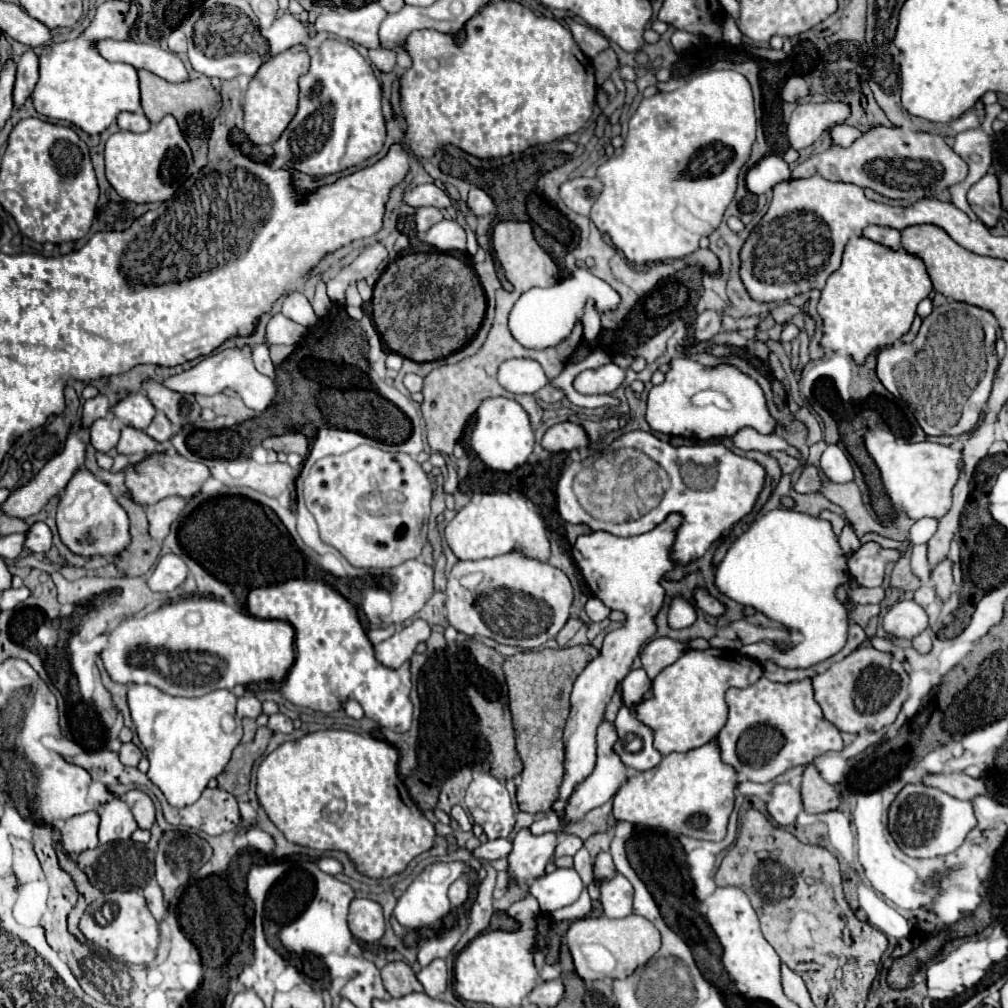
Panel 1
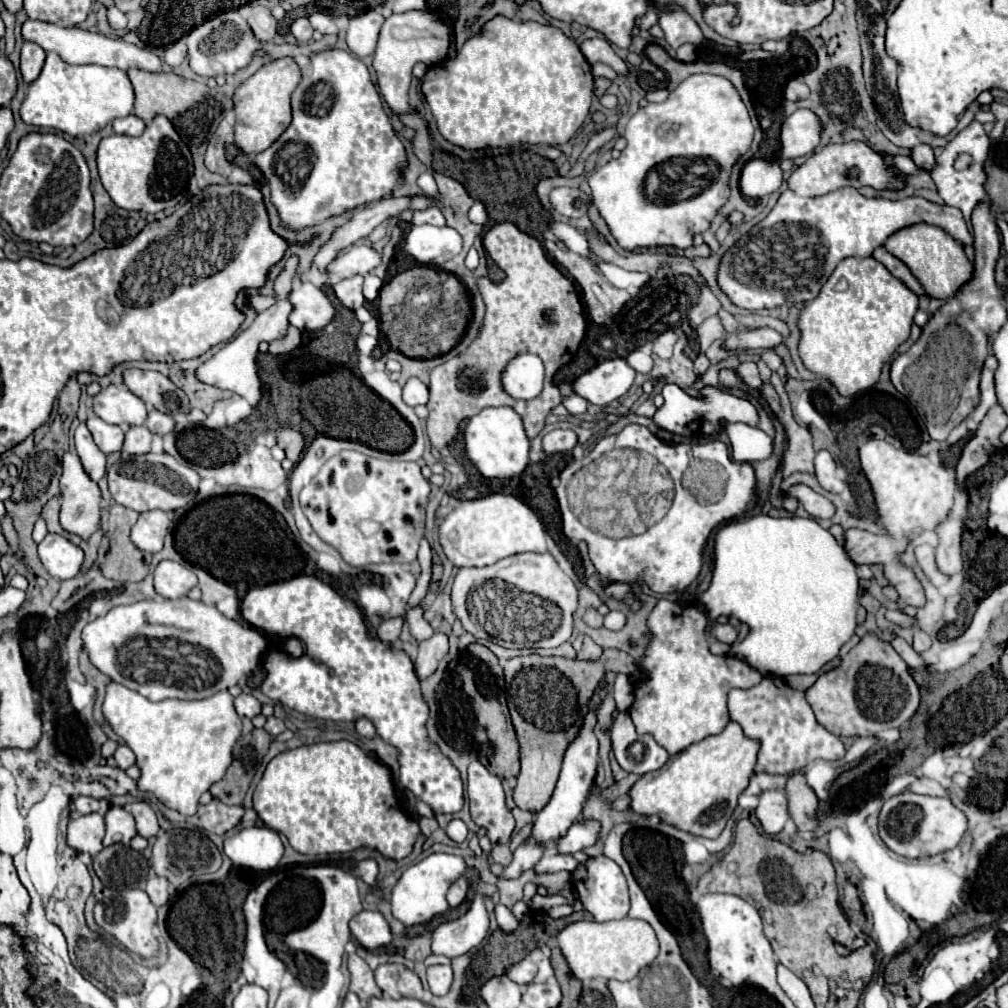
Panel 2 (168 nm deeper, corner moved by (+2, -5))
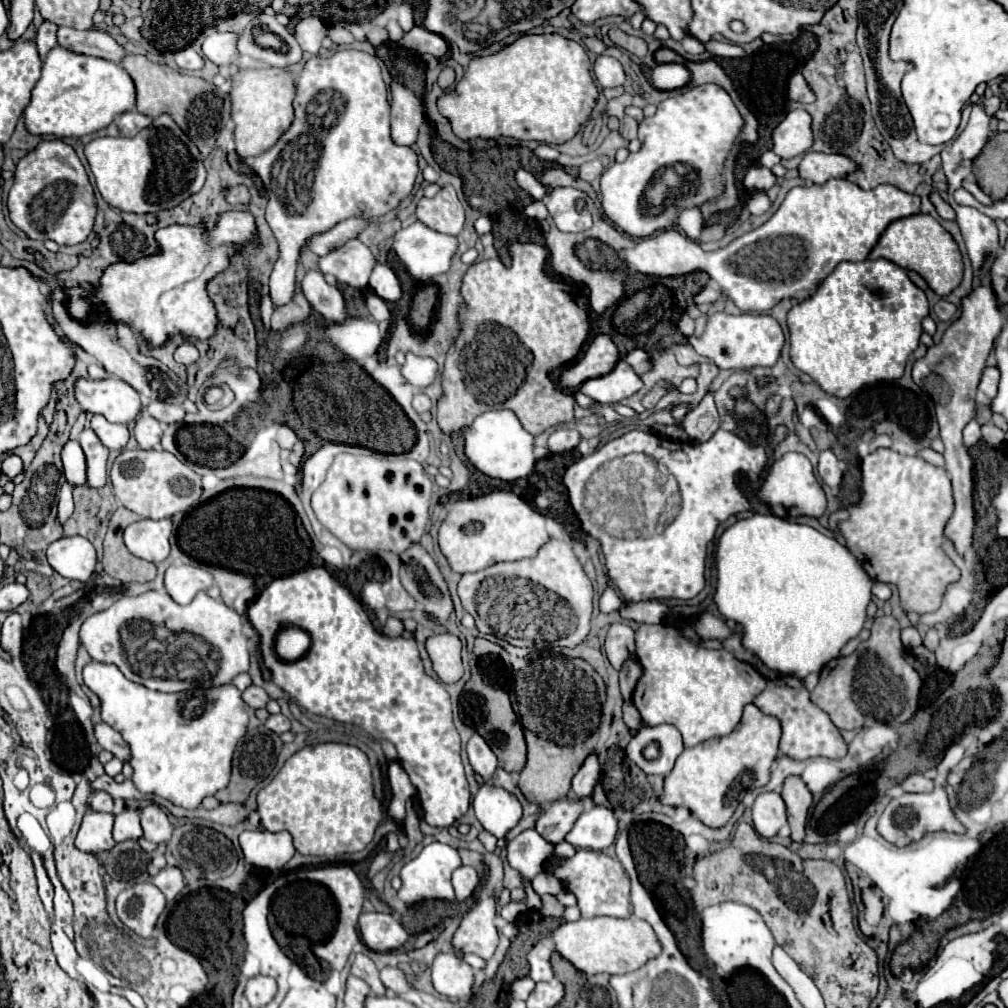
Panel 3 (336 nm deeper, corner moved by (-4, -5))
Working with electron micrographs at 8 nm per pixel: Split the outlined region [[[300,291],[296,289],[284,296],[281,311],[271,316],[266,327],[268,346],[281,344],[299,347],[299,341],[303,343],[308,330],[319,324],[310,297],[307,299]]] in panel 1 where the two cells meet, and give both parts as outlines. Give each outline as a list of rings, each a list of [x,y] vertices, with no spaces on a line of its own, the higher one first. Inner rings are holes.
[[[296,289],[290,295],[284,296],[281,314],[285,315],[290,321],[294,321],[305,328],[314,328],[319,324],[319,320],[313,312],[311,299],[300,293],[301,289]]]
[[[277,312],[271,316],[271,320],[266,328],[266,342],[268,346],[281,344],[299,347],[299,341],[303,343],[309,330],[303,327],[303,325],[290,321],[281,312]]]

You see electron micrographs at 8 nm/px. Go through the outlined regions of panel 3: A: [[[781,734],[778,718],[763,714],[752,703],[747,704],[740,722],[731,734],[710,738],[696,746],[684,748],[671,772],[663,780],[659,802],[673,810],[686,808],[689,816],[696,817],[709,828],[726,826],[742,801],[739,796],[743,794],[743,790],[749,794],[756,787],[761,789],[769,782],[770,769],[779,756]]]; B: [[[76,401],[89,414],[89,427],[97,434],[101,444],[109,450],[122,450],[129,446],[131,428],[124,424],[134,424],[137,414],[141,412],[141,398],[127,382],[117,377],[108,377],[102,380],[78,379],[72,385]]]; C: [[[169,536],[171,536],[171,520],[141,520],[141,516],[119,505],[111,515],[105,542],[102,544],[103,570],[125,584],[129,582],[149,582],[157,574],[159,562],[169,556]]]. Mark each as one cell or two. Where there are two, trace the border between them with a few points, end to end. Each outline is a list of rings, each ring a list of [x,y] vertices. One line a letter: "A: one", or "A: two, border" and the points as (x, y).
A: one
B: two, border (89, 416), (100, 414), (108, 421), (123, 425)
C: two, border (140, 520), (134, 521), (124, 531), (124, 545), (130, 553), (154, 564)

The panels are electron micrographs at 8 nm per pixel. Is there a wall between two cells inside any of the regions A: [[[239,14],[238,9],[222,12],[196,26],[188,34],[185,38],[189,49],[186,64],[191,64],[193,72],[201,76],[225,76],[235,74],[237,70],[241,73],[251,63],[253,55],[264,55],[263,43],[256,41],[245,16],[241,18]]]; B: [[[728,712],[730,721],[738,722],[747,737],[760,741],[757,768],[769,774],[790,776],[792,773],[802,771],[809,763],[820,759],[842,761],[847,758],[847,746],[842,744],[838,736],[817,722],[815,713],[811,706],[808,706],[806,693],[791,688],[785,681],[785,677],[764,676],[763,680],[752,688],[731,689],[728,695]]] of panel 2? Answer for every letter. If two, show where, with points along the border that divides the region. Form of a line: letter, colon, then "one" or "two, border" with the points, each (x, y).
A: one
B: one

